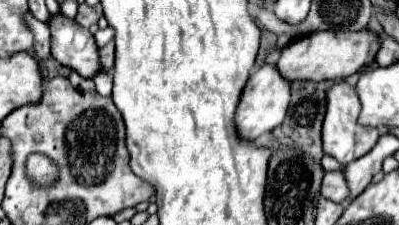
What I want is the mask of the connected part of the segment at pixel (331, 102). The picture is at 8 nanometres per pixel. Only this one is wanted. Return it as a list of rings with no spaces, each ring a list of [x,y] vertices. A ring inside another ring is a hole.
[[[339,81],[327,91],[327,113],[323,119],[323,153],[335,157],[343,165],[349,165],[357,157],[365,155],[369,149],[373,149],[377,139],[381,137],[381,129],[357,125],[359,109],[361,109],[361,103],[359,103],[357,91],[347,81]]]

